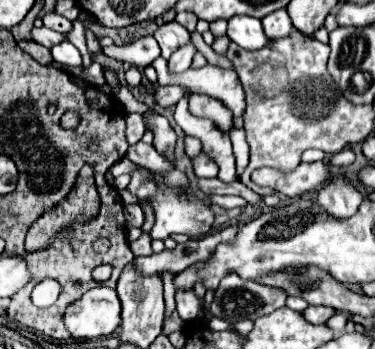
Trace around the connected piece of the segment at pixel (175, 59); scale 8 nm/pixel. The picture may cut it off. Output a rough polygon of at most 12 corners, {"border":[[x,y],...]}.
{"border":[[192,42],[170,56],[168,70],[172,74],[188,70],[196,48]]}

